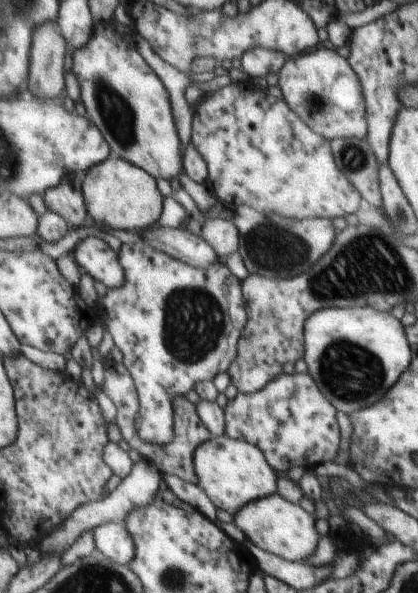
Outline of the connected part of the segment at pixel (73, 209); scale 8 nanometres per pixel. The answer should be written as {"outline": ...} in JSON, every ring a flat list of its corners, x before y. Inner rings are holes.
{"outline":[[69,170,59,185,43,193,48,209,60,213,71,227,83,225,90,215,84,196,85,178,86,172]]}

